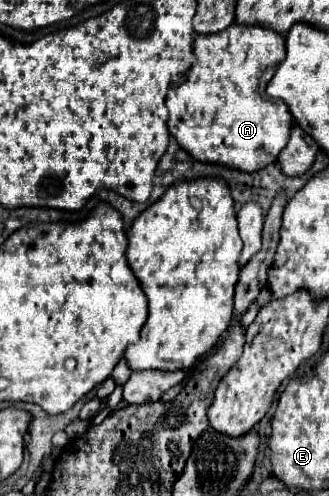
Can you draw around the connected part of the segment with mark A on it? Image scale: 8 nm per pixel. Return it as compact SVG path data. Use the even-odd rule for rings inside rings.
M231 24L227 30L211 36L197 36L193 44L195 64L185 72L167 94L167 128L177 144L199 162L213 162L241 172L257 172L275 162L289 140L293 126L291 112L279 100L265 100L265 86L285 58L285 40L281 34L261 26Z

